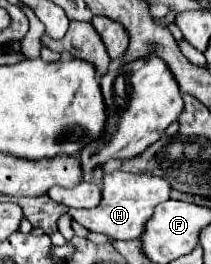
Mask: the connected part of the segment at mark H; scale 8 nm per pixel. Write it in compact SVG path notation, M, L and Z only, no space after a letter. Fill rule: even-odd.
M113 172L103 176L103 200L93 210L69 210L69 216L91 232L107 234L113 240L131 240L139 238L145 232L145 224L153 216L157 204L169 200L171 186L165 178L149 176L149 174L133 174L133 172Z

